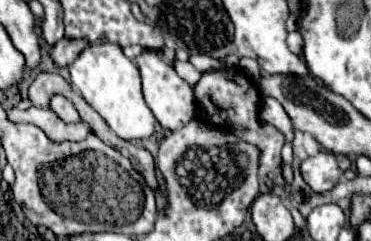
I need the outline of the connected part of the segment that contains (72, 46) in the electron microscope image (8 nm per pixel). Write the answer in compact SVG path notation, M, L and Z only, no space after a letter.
M40 21L36 23L34 33L36 33L38 39L40 39L40 47L50 51L50 57L54 59L54 63L56 63L58 67L70 67L70 65L76 61L76 57L90 45L88 39L68 39L68 37L60 39L60 41L54 43L54 45L48 45L46 39L44 39L44 35L42 35Z

